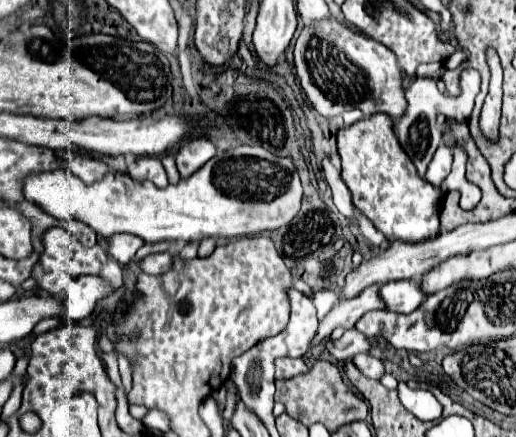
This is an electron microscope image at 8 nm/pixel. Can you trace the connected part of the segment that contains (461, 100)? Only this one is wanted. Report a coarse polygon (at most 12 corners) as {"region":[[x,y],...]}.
{"region":[[473,68],[459,75],[457,97],[433,79],[407,89],[405,115],[395,125],[419,177],[439,145],[435,115],[467,121],[481,89]]}

